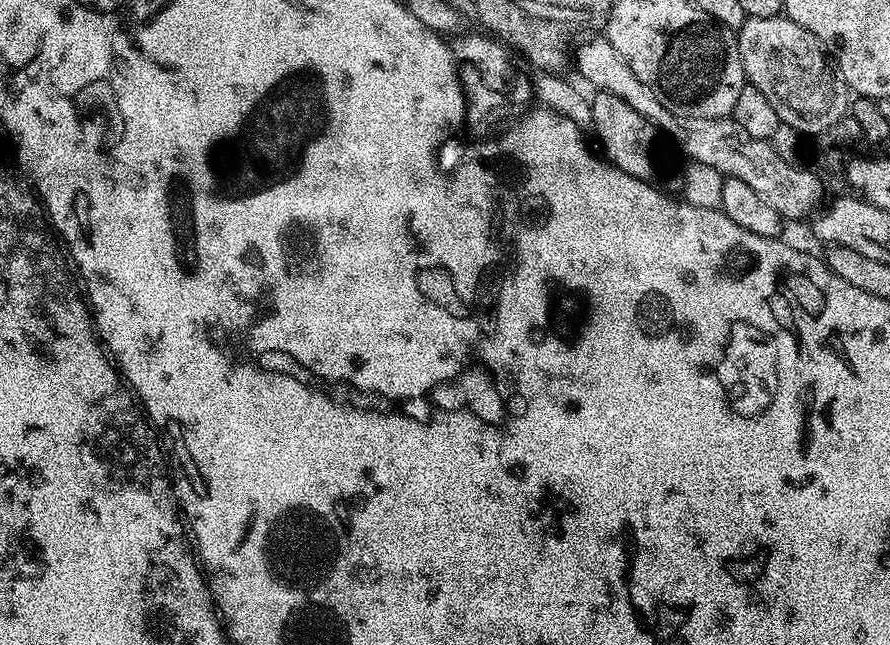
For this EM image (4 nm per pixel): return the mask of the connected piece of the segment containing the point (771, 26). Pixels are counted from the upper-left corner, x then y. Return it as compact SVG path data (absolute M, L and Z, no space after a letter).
M783 14L770 18L748 18L738 29L736 41L740 47L745 81L762 90L764 97L770 101L770 106L774 106L780 123L790 125L793 130L801 134L809 134L808 132L819 134L834 126L849 111L849 89L834 71L820 40L814 38L810 30L798 26L798 22L788 19Z

